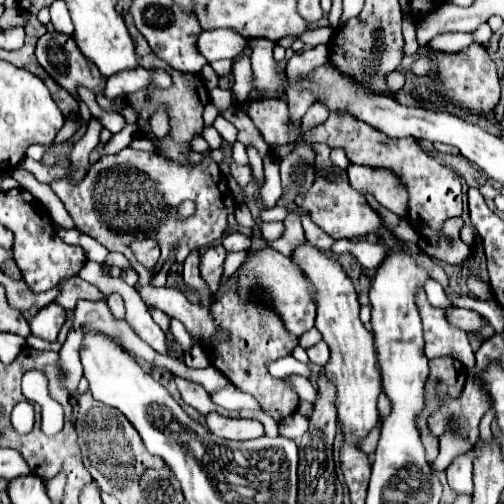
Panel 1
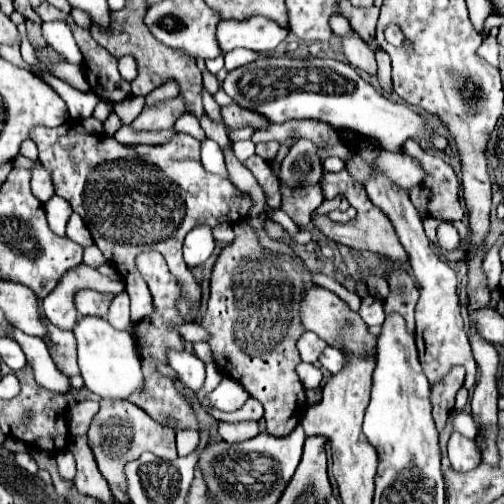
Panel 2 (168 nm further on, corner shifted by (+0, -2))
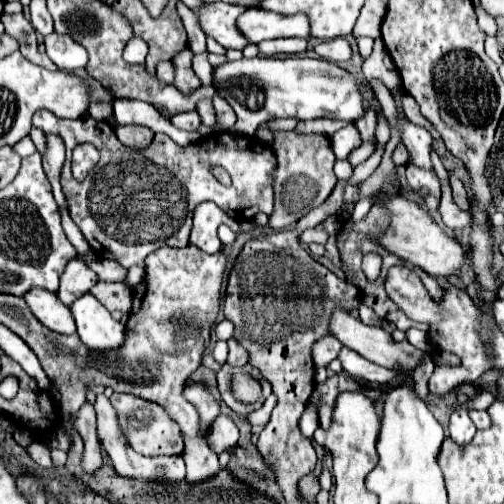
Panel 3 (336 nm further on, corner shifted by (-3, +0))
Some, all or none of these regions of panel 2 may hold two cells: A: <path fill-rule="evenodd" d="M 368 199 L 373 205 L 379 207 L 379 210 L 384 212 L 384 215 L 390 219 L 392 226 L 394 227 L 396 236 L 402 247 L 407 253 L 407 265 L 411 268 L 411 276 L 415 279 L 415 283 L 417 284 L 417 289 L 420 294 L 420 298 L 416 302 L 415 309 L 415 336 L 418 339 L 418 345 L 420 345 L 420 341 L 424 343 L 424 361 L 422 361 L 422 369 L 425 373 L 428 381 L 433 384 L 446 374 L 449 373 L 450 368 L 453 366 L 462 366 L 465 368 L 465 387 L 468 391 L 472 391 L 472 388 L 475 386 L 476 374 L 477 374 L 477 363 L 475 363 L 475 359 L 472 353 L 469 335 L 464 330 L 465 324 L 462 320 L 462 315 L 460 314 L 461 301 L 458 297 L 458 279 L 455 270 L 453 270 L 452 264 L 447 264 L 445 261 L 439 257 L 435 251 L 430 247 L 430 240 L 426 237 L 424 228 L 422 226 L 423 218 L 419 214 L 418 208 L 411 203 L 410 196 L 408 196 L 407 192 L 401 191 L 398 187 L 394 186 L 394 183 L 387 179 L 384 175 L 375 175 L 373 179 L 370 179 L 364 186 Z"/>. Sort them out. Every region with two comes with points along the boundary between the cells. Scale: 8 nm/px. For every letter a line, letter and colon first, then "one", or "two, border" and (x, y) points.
A: one

